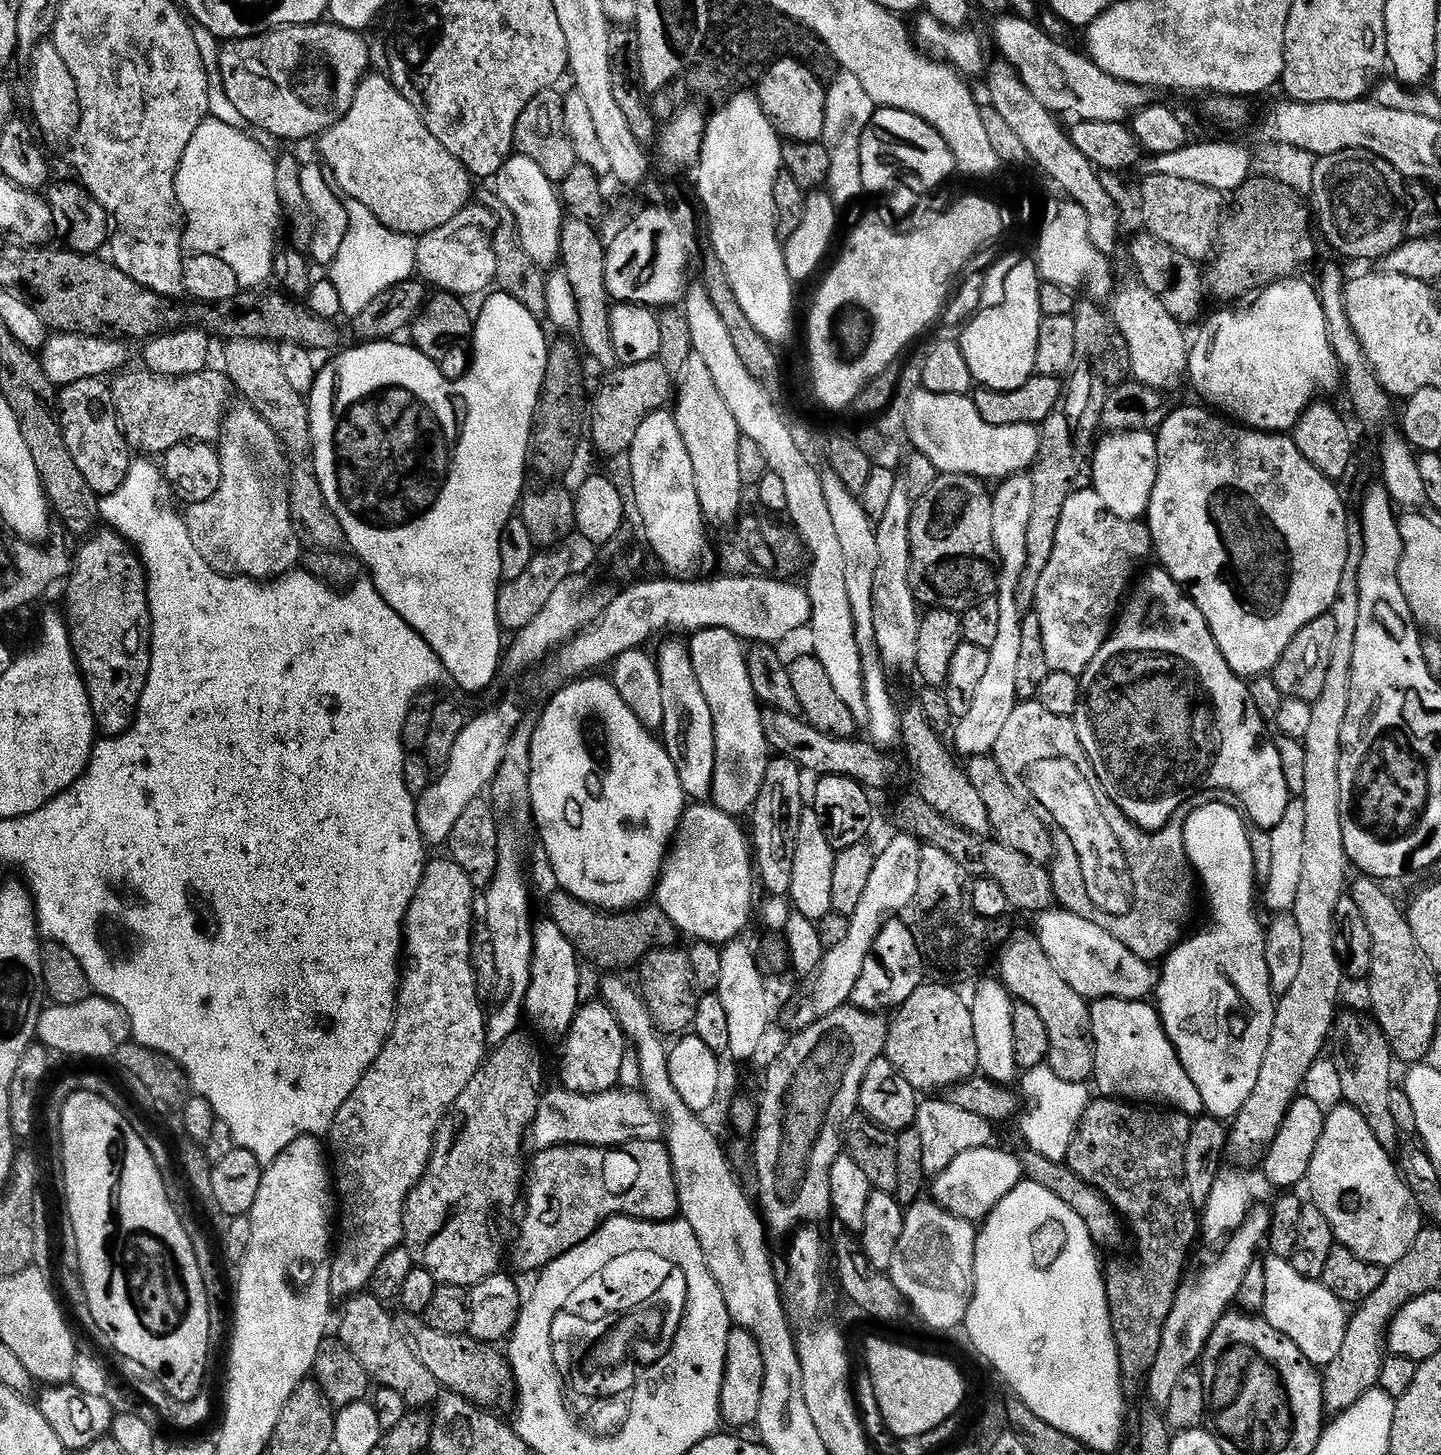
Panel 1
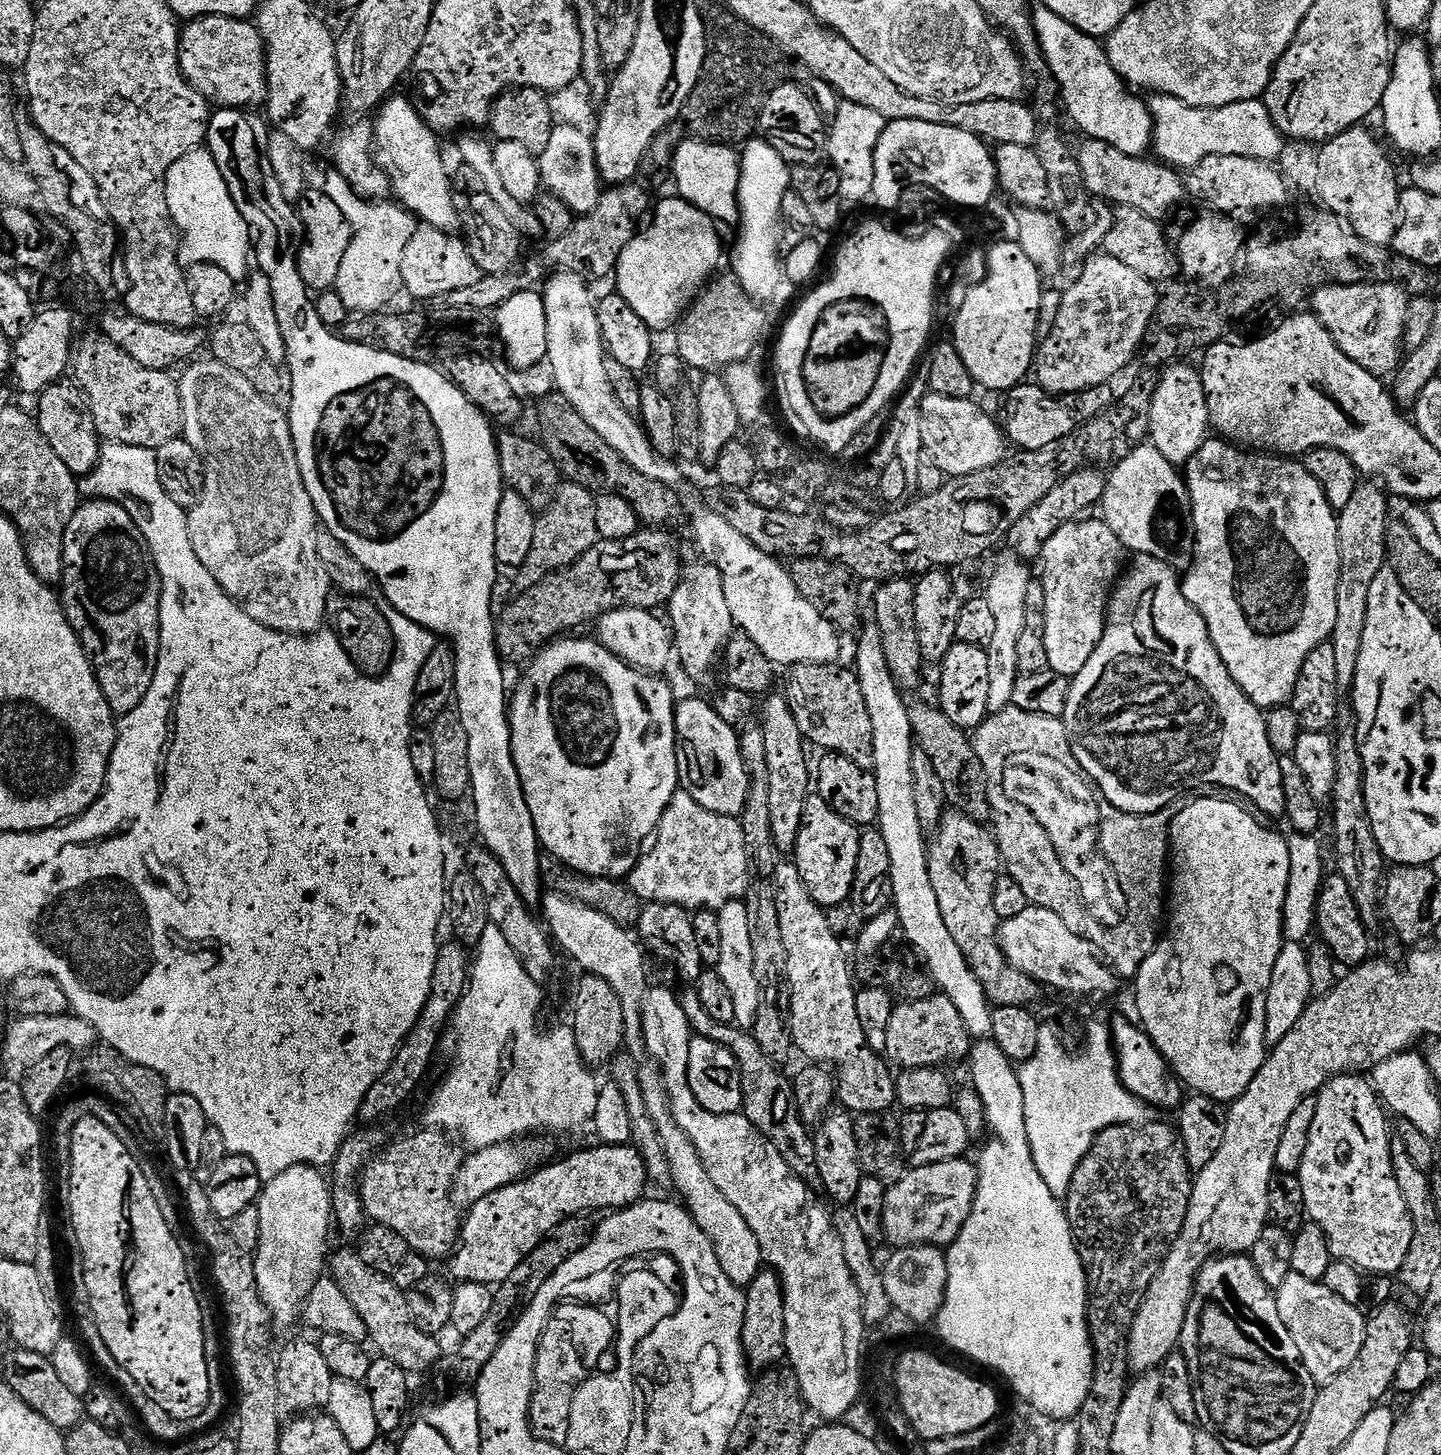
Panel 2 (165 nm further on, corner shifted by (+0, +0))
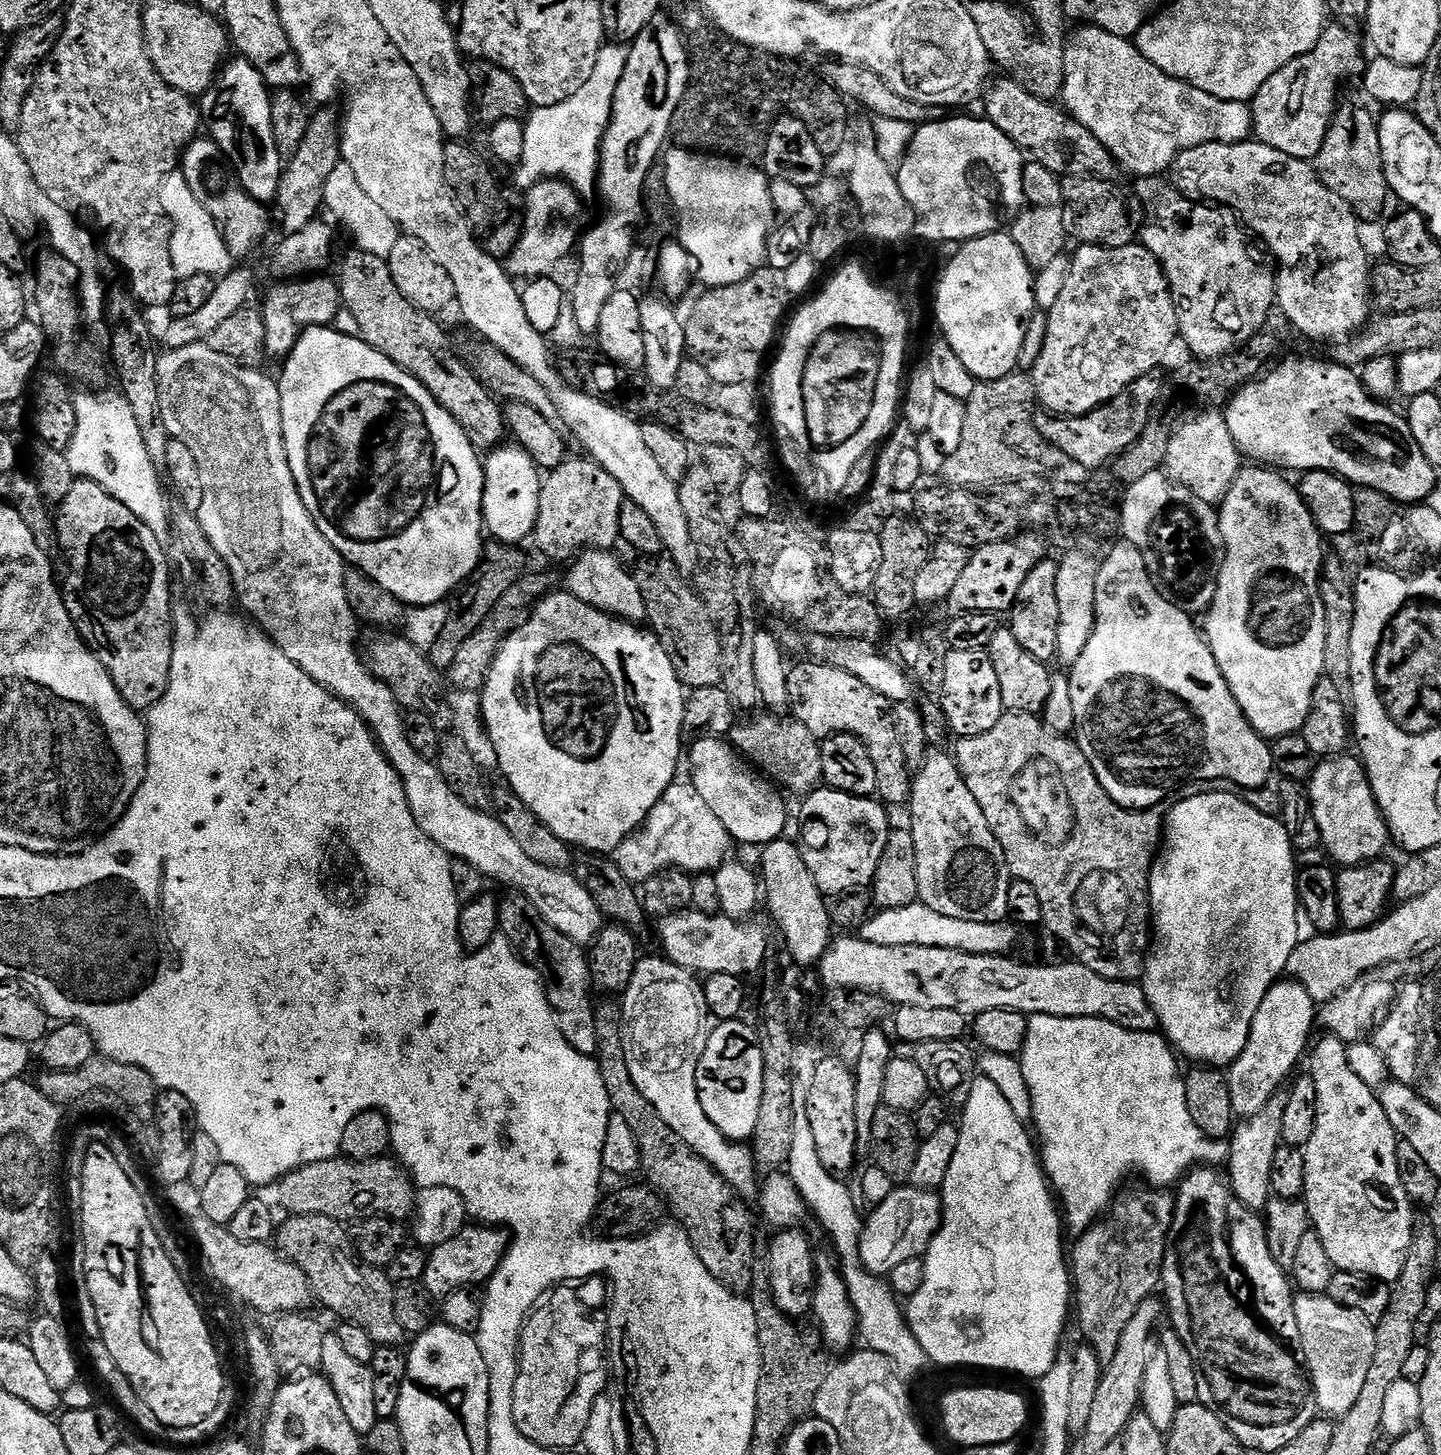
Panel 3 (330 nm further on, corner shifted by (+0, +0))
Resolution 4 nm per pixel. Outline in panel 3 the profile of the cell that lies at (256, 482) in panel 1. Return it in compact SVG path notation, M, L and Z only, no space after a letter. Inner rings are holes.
M207 342L186 346L185 348L169 349L157 359L156 365L158 366L158 382L162 394L162 418L166 422L166 430L170 430L172 439L182 442L182 446L190 446L190 454L194 454L194 459L198 462L198 474L202 474L202 490L204 491L202 506L198 513L200 525L206 534L206 538L210 540L210 546L214 546L218 558L222 558L222 562L230 570L232 585L236 587L235 599L238 604L240 600L241 606L257 620L253 621L259 625L264 635L279 646L282 654L286 654L286 658L290 658L290 662L294 662L294 666L306 670L306 674L310 674L310 678L314 678L314 682L318 682L323 688L330 690L332 695L337 696L339 700L349 704L366 721L369 730L376 737L376 743L384 751L384 756L392 763L394 770L398 770L398 774L402 778L402 786L406 790L406 798L410 802L414 822L418 822L421 830L434 843L442 846L442 850L449 856L464 859L470 865L476 866L489 881L497 880L500 884L509 884L507 886L509 889L521 892L526 898L530 898L530 902L534 902L538 914L542 914L542 918L546 918L546 922L550 922L550 926L554 926L554 930L558 930L563 936L573 940L575 944L591 945L595 941L596 935L600 933L602 917L594 898L590 898L590 890L586 890L586 886L582 886L582 882L578 882L578 878L571 871L550 870L550 866L542 866L542 862L534 862L531 858L526 858L526 853L522 851L522 846L518 846L514 834L510 834L510 830L506 830L506 826L502 826L502 822L497 820L495 815L488 812L479 812L470 806L466 806L462 802L462 798L458 798L458 794L454 794L454 790L450 790L446 778L442 778L442 774L435 763L422 757L417 750L414 750L413 746L410 746L410 741L406 736L406 726L404 725L405 713L402 711L400 704L394 698L391 690L378 678L374 678L374 674L370 674L370 670L364 665L362 652L358 644L356 648L358 621L355 614L350 610L350 602L346 598L346 578L344 577L346 561L338 550L334 550L334 546L324 537L322 530L318 530L310 510L306 510L306 502L302 502L302 494L294 482L294 470L290 470L290 462L286 454L286 442L282 434L282 402L280 401L279 383L273 377L271 380L270 377L263 376L263 371L255 368L244 368L241 364L233 362L228 356L218 354L218 350L210 350Z

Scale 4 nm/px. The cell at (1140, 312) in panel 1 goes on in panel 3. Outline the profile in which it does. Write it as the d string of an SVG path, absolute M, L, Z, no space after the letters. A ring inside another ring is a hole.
M1218 410L1203 412L1205 413L1181 427L1179 425L1173 431L1162 468L1172 483L1190 490L1202 501L1216 504L1223 499L1229 486L1236 480L1242 467L1242 457L1230 437L1223 413Z

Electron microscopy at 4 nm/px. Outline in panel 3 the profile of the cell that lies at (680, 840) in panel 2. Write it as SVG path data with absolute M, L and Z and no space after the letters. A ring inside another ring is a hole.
M677 778L666 790L666 794L662 794L660 801L652 807L642 827L616 847L614 859L624 877L639 882L646 878L654 878L654 874L664 872L667 868L680 868L689 874L715 873L716 869L729 859L728 851L731 848L734 848L734 841L729 836L726 826L722 826L722 822L718 822L716 815L710 811L710 806L706 806L706 801L702 794L698 794L691 779Z

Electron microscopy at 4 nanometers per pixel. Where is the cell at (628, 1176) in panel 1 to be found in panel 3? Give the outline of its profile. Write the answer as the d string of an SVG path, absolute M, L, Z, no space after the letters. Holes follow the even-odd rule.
M464 1227L458 1234L454 1234L454 1238L450 1238L450 1242L442 1242L442 1246L431 1249L422 1281L424 1289L433 1301L439 1302L459 1288L487 1285L491 1276L500 1269L502 1258L508 1253L509 1243L509 1237L499 1227Z

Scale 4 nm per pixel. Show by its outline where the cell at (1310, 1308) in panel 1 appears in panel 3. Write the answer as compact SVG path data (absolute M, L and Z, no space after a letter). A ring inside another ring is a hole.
M1300 1292L1295 1297L1294 1318L1298 1318L1298 1352L1311 1379L1317 1409L1332 1418L1345 1416L1362 1394L1370 1362L1374 1362L1373 1321L1358 1310L1338 1306L1327 1294L1314 1292Z

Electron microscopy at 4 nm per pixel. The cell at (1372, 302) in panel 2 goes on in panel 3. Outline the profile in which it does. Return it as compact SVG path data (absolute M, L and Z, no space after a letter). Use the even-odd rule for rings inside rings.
M1255 138L1240 144L1210 142L1178 154L1170 169L1170 181L1186 199L1232 209L1249 233L1257 232L1261 236L1259 239L1272 256L1276 255L1275 263L1279 265L1276 304L1302 335L1332 342L1360 331L1369 323L1374 312L1374 293L1370 268L1368 272L1368 252L1360 241L1361 221L1349 204L1318 179L1309 161L1290 158L1290 154L1282 154L1282 150L1274 150L1274 146L1261 144Z

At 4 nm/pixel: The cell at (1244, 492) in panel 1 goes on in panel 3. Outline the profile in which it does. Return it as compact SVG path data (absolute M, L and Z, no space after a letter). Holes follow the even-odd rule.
M1268 466L1241 467L1236 480L1229 486L1229 490L1225 493L1223 499L1220 500L1218 513L1221 541L1224 543L1224 561L1222 562L1220 577L1217 579L1217 590L1213 602L1209 605L1206 615L1203 617L1205 619L1204 624L1202 620L1204 638L1218 662L1218 670L1222 670L1238 706L1252 724L1252 729L1269 742L1283 736L1297 735L1303 729L1306 714L1310 714L1310 698L1314 698L1314 686L1318 686L1318 682L1324 675L1324 659L1326 658L1326 610L1322 606L1322 598L1320 597L1320 574L1326 559L1323 544L1325 541L1322 539L1320 529L1316 527L1306 502L1300 496L1299 487L1293 481L1291 484L1284 476L1287 475L1281 474Z

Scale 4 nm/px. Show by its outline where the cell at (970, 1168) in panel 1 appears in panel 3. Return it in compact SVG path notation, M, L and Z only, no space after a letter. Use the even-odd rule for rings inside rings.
M911 1186L893 1187L886 1202L875 1205L864 1220L864 1233L860 1239L862 1266L870 1274L887 1277L898 1266L898 1262L919 1260L927 1252L930 1242L940 1229L940 1219L944 1213L939 1195L930 1188Z

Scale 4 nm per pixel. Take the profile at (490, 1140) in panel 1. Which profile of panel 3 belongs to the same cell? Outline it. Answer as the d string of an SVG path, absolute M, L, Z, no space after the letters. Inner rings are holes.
M333 1158L314 1162L286 1174L279 1181L279 1188L285 1213L293 1216L325 1216L341 1222L355 1222L365 1216L387 1216L390 1220L404 1222L416 1207L411 1175L392 1158Z

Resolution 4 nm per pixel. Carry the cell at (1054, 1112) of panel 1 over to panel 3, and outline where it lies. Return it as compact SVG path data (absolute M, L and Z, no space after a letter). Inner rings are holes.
M1038 1014L1028 1017L1026 1042L1018 1059L1022 1066L1022 1074L1026 1074L1026 1086L1029 1087L1030 1102L1032 1103L1031 1123L1036 1124L1038 1155L1042 1161L1045 1177L1058 1197L1058 1204L1062 1209L1067 1231L1069 1228L1073 1237L1082 1235L1085 1230L1091 1228L1097 1220L1103 1217L1121 1187L1119 1184L1123 1182L1124 1176L1130 1175L1131 1172L1141 1172L1149 1180L1147 1183L1153 1189L1164 1190L1175 1185L1185 1173L1197 1166L1227 1165L1229 1141L1212 1140L1206 1134L1202 1134L1198 1130L1198 1126L1194 1126L1194 1118L1190 1118L1190 1106L1186 1106L1184 1076L1182 1071L1180 1072L1179 1066L1176 1065L1177 1053L1159 1031L1126 1030L1122 1026L1118 1026L1114 1022L1106 1022L1102 1018L1054 1018L1050 1014Z

